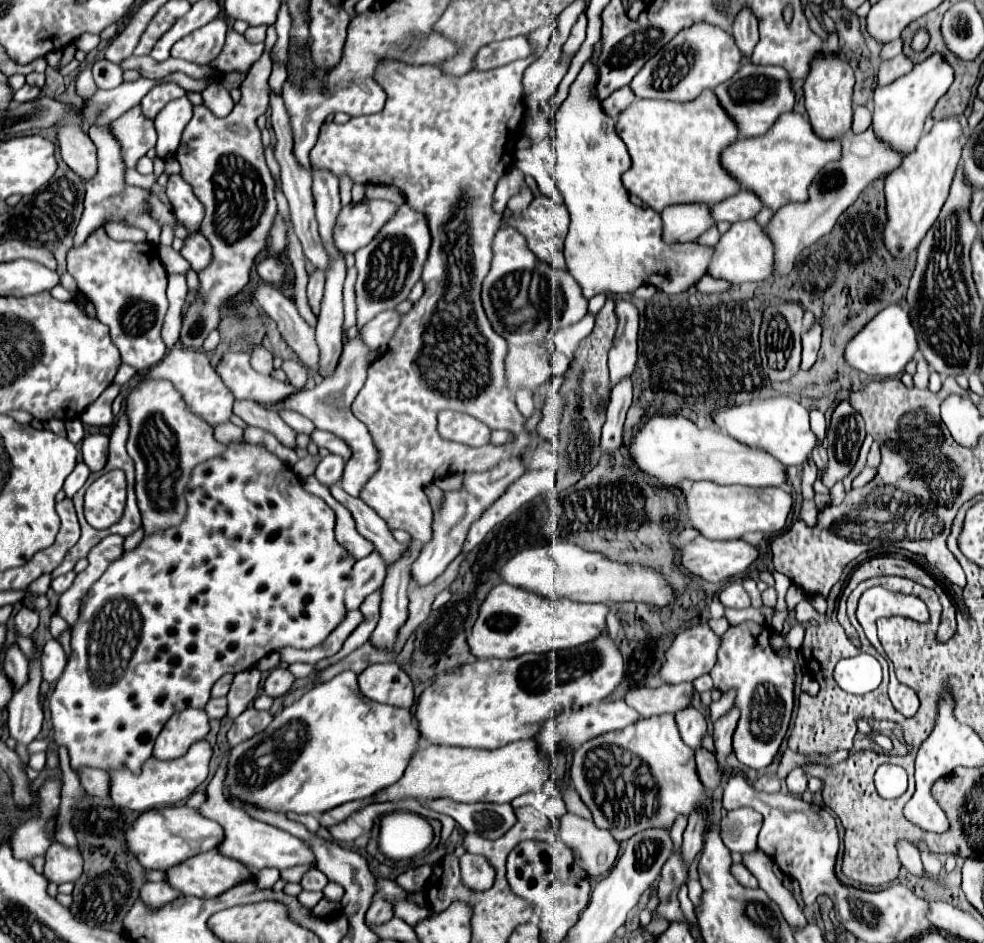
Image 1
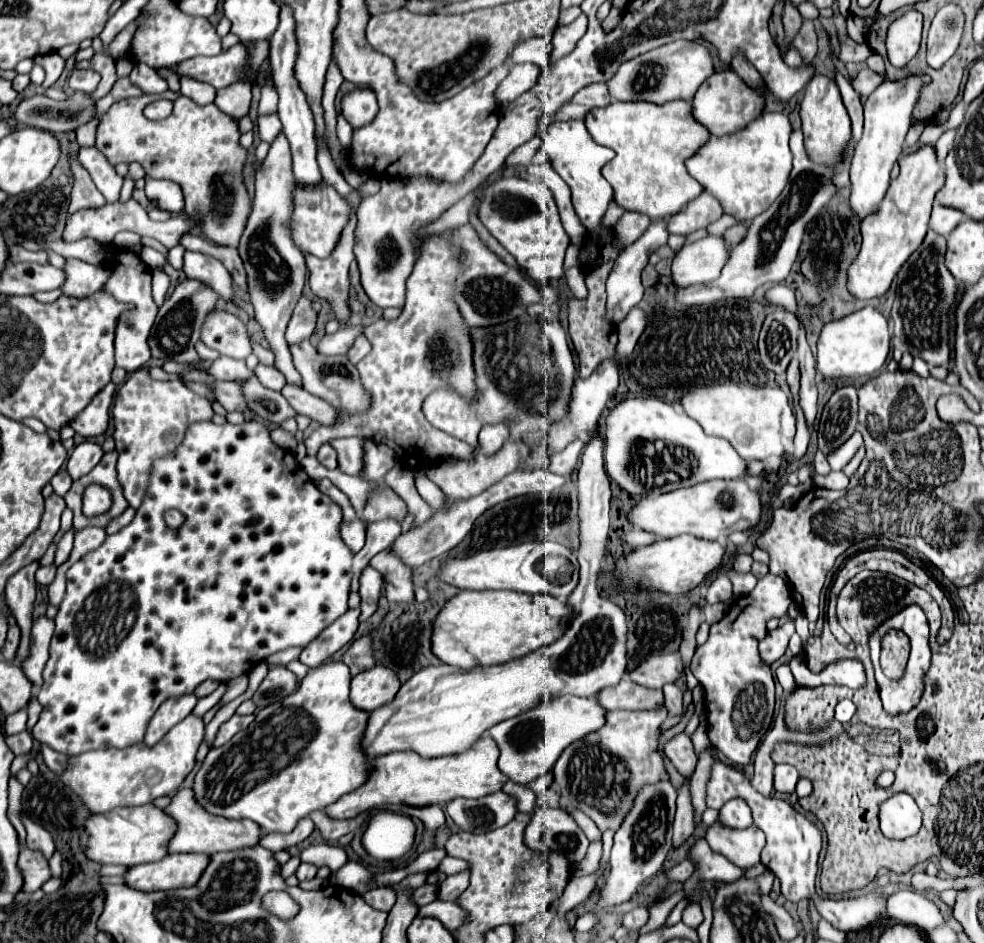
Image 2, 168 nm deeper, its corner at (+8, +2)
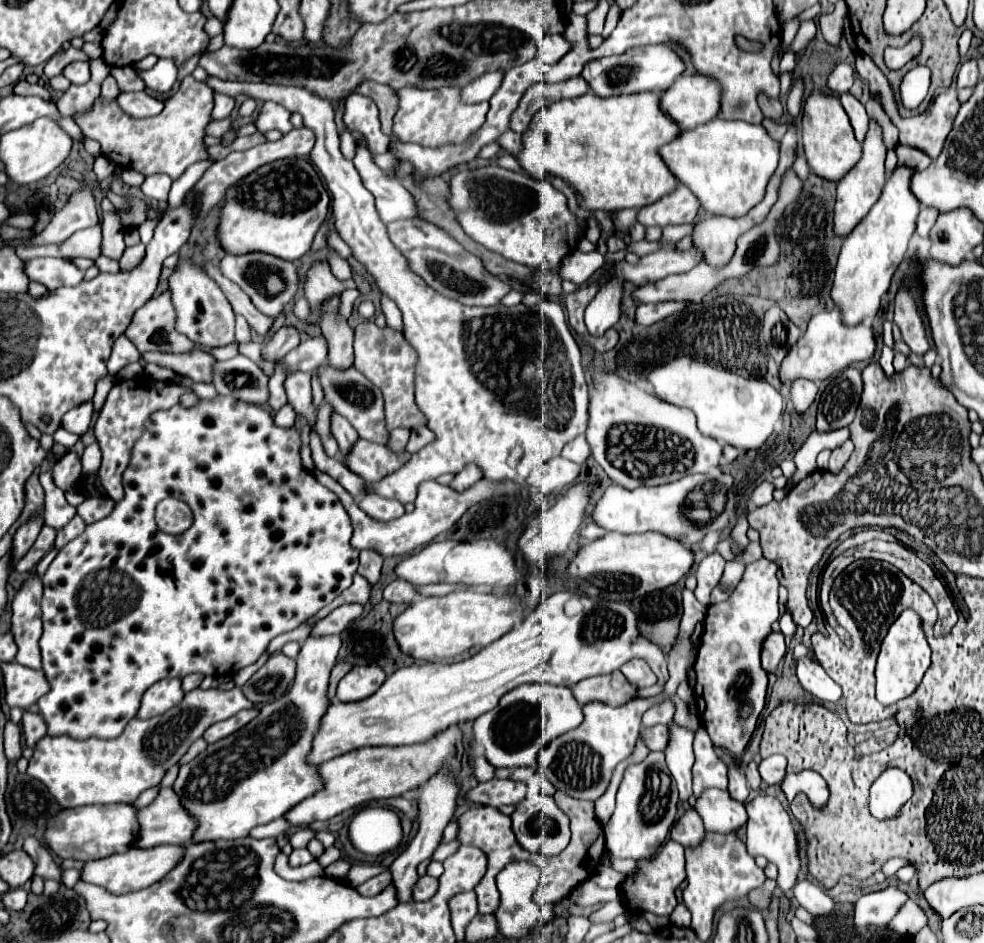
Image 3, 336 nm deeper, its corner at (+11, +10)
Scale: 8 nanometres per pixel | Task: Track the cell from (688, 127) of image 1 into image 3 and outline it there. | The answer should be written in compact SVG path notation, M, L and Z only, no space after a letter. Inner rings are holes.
M588 91L540 109L522 133L522 151L516 161L534 179L542 179L546 173L570 183L580 197L578 207L586 211L638 209L672 193L678 185L658 157L658 147L670 143L678 131L678 125L658 109L656 93L602 99Z

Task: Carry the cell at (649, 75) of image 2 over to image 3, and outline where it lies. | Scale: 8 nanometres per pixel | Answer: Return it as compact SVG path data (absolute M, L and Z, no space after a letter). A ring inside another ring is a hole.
M648 45L648 47L628 49L622 55L588 61L580 77L590 85L594 95L610 97L610 95L628 95L628 93L640 93L640 91L668 89L682 75L682 71L684 71L684 63L670 45Z

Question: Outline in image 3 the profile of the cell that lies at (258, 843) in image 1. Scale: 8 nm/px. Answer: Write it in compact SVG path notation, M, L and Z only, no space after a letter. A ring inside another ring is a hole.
M160 789L156 799L140 807L136 813L138 819L138 835L134 841L134 847L150 849L162 843L180 845L194 833L194 819L178 805L178 797L174 797L174 791Z

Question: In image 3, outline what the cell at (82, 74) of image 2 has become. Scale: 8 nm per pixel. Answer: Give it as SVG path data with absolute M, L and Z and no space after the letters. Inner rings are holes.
M74 61L62 71L62 75L66 79L70 79L70 83L80 85L80 83L86 83L90 79L90 69L88 69L86 61Z

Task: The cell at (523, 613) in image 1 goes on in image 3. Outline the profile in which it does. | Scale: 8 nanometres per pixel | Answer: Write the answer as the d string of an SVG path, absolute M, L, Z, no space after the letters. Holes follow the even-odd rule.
M466 589L448 593L444 597L424 597L408 605L394 619L392 633L404 655L430 663L456 663L472 657L498 637L506 635L518 619L520 603L512 597L494 597L490 593Z

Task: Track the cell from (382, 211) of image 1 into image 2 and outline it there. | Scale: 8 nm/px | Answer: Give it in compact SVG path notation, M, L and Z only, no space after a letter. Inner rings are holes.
M321 183L321 189L295 189L295 213L293 213L293 241L303 253L317 257L329 257L339 243L343 229L351 219L353 207L327 183Z

